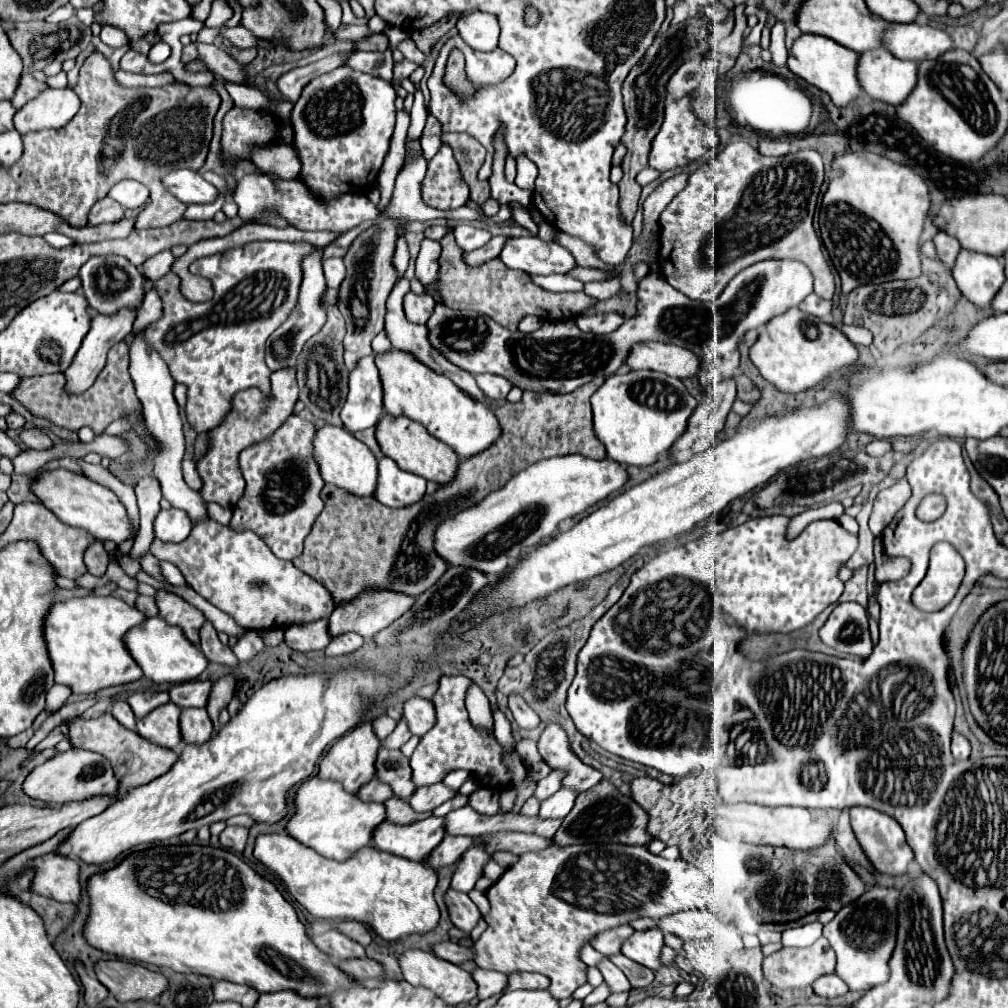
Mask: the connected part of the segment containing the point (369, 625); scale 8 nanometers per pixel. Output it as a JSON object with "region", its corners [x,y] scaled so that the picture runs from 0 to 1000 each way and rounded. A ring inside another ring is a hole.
{"region":[[[360,587],[354,595],[334,601],[324,613],[324,627],[334,633],[344,627],[354,627],[360,633],[372,631],[378,623],[384,623],[412,593],[392,587]]]}

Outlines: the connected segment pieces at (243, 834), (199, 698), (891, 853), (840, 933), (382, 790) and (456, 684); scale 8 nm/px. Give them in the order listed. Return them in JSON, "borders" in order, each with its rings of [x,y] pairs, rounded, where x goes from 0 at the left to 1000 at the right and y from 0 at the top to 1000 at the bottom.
{"borders":[[[[225,819],[219,827],[217,827],[217,835],[221,841],[239,847],[245,835],[245,821],[241,819]]],[[[189,675],[189,677],[170,681],[168,690],[170,690],[170,696],[176,698],[178,702],[201,702],[207,685],[209,685],[207,675],[203,675],[203,677]]],[[[848,800],[842,804],[842,808],[844,808],[844,821],[848,825],[848,831],[850,831],[852,839],[856,841],[860,853],[866,857],[866,861],[872,867],[882,867],[882,869],[900,867],[900,859],[906,853],[906,843],[898,835],[896,821],[884,810],[858,802],[858,800]]],[[[866,879],[846,897],[834,901],[828,911],[816,919],[816,929],[830,946],[828,964],[842,982],[862,982],[882,972],[882,948],[886,946],[890,925],[890,889],[890,881]]],[[[370,772],[370,774],[364,776],[362,780],[358,780],[356,786],[354,786],[354,790],[356,790],[358,794],[362,794],[362,796],[380,796],[380,794],[384,794],[388,788],[390,788],[388,782],[386,782],[384,778],[380,778],[380,776],[376,776],[374,772]]],[[[438,671],[434,677],[436,683],[430,688],[428,696],[434,706],[434,718],[418,732],[414,738],[410,750],[408,750],[408,762],[410,762],[410,778],[412,780],[426,780],[430,776],[438,776],[443,766],[453,762],[463,762],[471,774],[483,782],[489,784],[501,784],[509,776],[509,768],[499,756],[499,750],[509,746],[509,742],[501,742],[493,736],[489,726],[481,726],[479,722],[471,722],[465,714],[461,701],[461,687],[467,679],[461,671]]]]}

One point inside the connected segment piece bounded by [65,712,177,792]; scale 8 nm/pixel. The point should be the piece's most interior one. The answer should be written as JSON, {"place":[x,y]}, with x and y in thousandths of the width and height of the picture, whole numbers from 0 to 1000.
{"place":[134,755]}

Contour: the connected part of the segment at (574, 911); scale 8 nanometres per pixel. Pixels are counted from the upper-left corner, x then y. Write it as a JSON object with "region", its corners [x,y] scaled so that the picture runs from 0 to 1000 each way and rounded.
{"region":[[[561,839],[541,841],[515,849],[515,855],[501,863],[501,867],[483,883],[487,897],[481,909],[485,921],[471,935],[471,956],[475,960],[493,962],[499,966],[507,964],[535,964],[547,972],[543,980],[549,990],[564,990],[570,980],[582,974],[582,958],[574,950],[576,938],[586,929],[604,923],[608,919],[622,917],[630,911],[658,911],[676,903],[699,901],[701,899],[701,869],[680,853],[660,853],[642,843],[642,839]]]}

